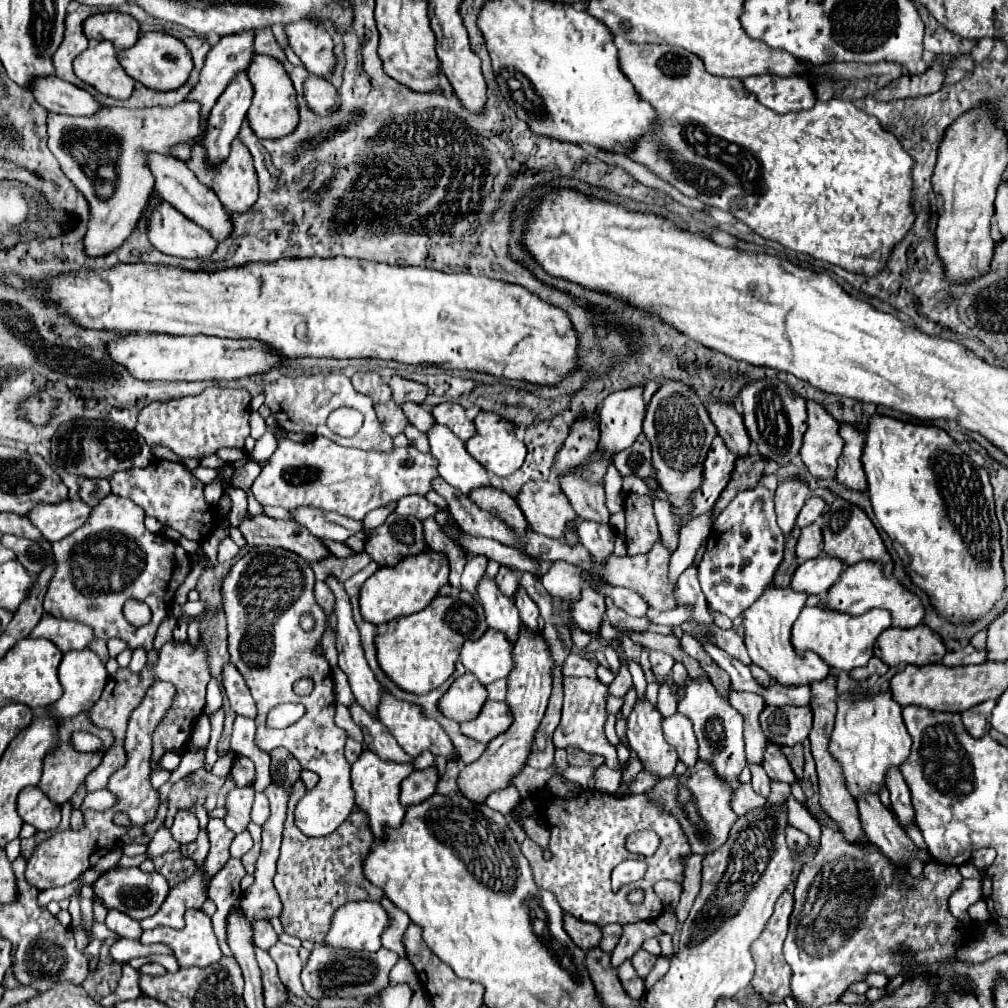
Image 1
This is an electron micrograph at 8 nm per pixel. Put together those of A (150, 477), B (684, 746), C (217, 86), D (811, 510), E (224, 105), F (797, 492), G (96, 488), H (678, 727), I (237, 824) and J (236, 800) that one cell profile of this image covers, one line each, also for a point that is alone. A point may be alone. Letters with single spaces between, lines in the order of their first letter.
A
B H
C
D
E
F
G
I J

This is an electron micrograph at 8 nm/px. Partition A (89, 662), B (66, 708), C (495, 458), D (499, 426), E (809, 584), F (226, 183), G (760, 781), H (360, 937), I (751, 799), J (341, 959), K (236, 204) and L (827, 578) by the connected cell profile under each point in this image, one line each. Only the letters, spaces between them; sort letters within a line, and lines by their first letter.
A B
C D
E L
F K
G
H
I
J

